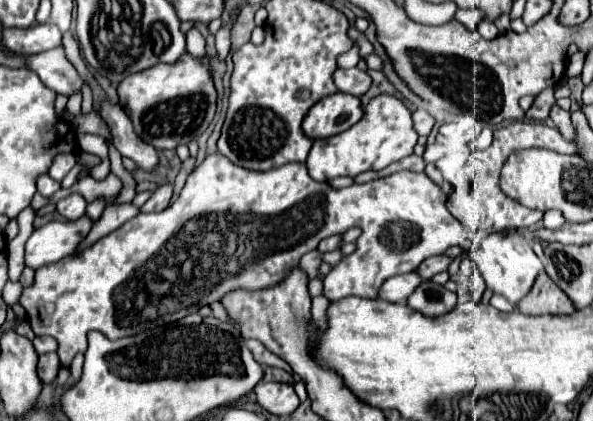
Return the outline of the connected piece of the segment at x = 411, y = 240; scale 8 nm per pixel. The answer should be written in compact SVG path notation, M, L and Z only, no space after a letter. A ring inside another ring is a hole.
M214 153L190 173L178 199L168 209L160 213L140 213L80 253L38 267L34 285L24 287L18 303L26 309L26 319L35 335L54 337L58 341L60 361L70 365L76 353L86 351L88 331L102 331L110 339L128 337L182 319L202 305L218 301L232 289L264 289L276 285L276 281L282 281L288 269L292 269L304 253L318 247L324 237L346 233L352 227L362 231L356 239L356 251L336 263L322 279L322 293L330 301L350 295L376 299L380 285L388 277L410 273L424 259L442 255L452 245L464 251L470 245L464 227L450 215L440 199L438 185L430 181L426 173L398 171L370 183L334 189L328 183L314 181L304 163L286 163L270 171L248 171Z

